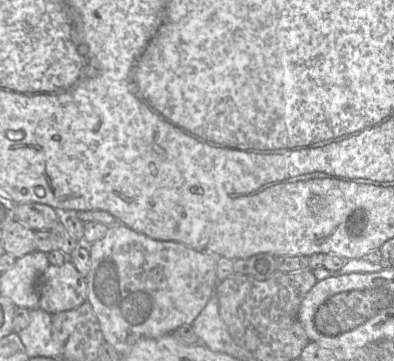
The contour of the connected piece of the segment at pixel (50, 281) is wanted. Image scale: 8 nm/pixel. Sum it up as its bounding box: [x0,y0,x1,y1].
[38,259,87,314]

